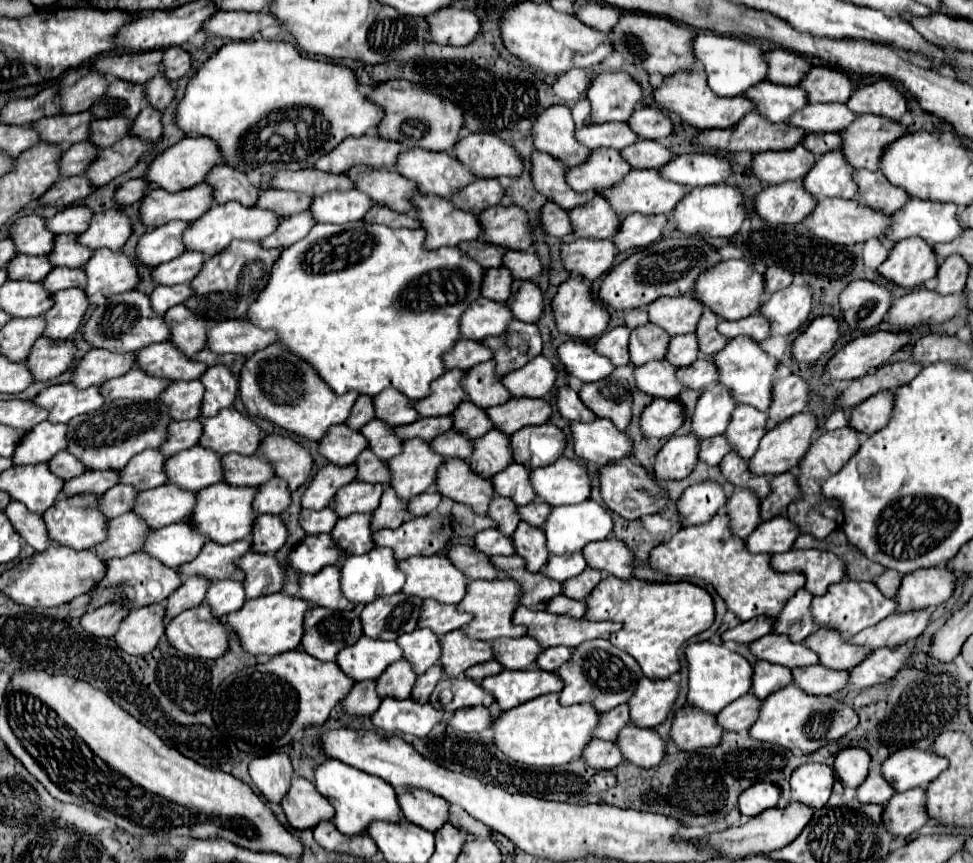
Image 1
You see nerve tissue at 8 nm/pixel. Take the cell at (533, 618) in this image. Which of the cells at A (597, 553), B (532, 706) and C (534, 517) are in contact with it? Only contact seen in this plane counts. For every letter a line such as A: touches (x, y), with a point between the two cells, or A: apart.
A: apart
B: apart
C: apart

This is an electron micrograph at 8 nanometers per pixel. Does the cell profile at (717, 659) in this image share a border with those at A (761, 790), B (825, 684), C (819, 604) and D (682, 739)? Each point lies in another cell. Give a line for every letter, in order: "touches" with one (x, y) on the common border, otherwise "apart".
A: apart
B: apart
C: apart
D: touches (700, 709)

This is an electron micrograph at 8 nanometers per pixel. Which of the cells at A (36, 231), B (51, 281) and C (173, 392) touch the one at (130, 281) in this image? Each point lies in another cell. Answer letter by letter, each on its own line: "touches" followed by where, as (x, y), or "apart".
A: apart
B: touches (84, 277)
C: apart

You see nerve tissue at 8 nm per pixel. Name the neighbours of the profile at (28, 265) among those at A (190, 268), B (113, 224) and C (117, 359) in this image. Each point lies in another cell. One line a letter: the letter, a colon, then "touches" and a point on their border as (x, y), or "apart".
A: apart
B: apart
C: apart

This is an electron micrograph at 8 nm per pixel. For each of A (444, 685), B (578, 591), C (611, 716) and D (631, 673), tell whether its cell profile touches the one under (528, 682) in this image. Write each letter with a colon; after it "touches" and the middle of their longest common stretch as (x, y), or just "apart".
A: touches (487, 691)
B: apart
C: apart
D: touches (559, 679)

